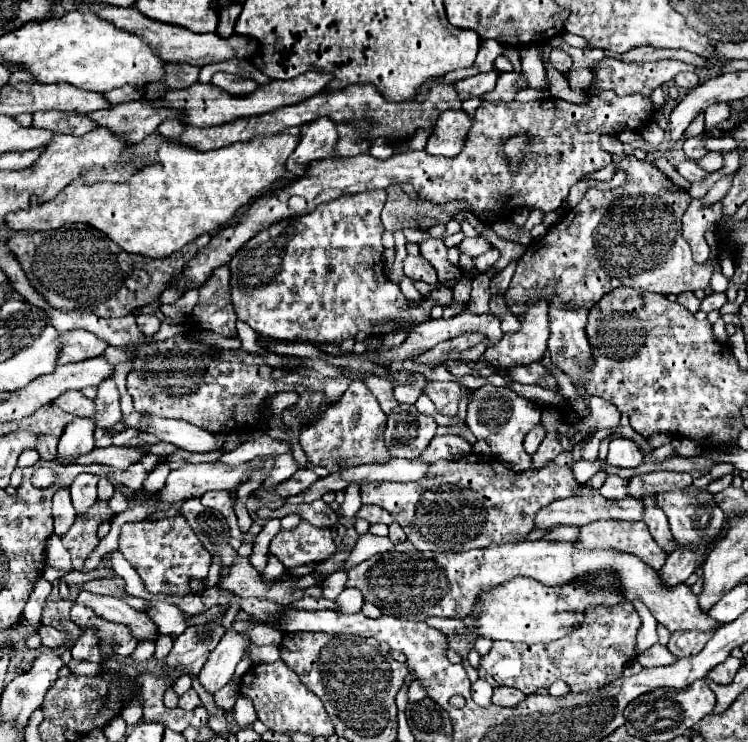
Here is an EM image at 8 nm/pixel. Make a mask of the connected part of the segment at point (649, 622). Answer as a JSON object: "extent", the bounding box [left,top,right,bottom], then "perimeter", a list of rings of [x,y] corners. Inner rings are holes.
{"extent":[636,607,658,653],"perimeter":[[[636,607],[636,611],[642,619],[642,625],[638,629],[638,653],[642,653],[646,647],[652,647],[658,641],[658,635],[656,635],[658,621],[652,617],[652,613],[646,607]]]}

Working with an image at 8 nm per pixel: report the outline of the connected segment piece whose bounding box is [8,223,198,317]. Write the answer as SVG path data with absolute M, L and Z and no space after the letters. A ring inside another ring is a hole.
M84 223L66 225L50 231L18 231L8 239L10 251L16 255L20 267L24 269L30 285L56 309L62 311L88 311L98 317L124 317L134 309L160 299L162 291L170 287L172 279L178 279L188 253L188 259L196 255L198 247L190 243L178 255L166 259L148 259L142 255L132 255L122 251L108 235L88 227ZM132 269L148 271L150 285L140 291L130 291L124 281Z

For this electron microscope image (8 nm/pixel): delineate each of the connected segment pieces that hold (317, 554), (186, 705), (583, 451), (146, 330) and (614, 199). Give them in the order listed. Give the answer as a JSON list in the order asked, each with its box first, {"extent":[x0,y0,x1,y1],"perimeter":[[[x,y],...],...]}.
[{"extent":[270,519,336,569],"perimeter":[[[304,519],[296,529],[280,529],[270,541],[270,553],[276,555],[286,569],[324,561],[334,551],[336,543],[332,539],[332,529],[314,527]]]},{"extent":[178,689,202,711],"perimeter":[[[194,689],[186,691],[186,693],[180,697],[180,701],[178,701],[178,707],[186,709],[186,711],[196,709],[196,707],[200,707],[200,705],[202,705],[202,701],[200,701],[200,697],[198,697],[198,693],[196,693]]]},{"extent":[572,428,616,463],"perimeter":[[[614,428],[599,429],[590,441],[582,441],[577,444],[572,450],[573,463],[579,462],[582,457],[597,457],[601,441],[615,432],[616,430]]]},{"extent":[136,315,160,335],"perimeter":[[[138,315],[136,323],[144,335],[156,335],[160,329],[160,319],[156,315]]]},{"extent":[506,157,716,315],"perimeter":[[[624,157],[616,169],[624,169],[628,173],[628,179],[622,187],[616,189],[588,189],[582,197],[582,201],[568,209],[564,219],[548,229],[548,233],[534,243],[528,245],[526,253],[518,261],[516,273],[512,277],[510,289],[506,291],[506,305],[512,309],[514,315],[522,311],[518,303],[530,303],[530,299],[538,299],[542,295],[542,289],[546,287],[546,279],[558,279],[554,295],[550,295],[552,305],[566,305],[566,307],[592,307],[602,299],[602,295],[610,293],[616,287],[634,287],[634,289],[646,289],[654,293],[684,293],[684,291],[696,291],[704,289],[714,275],[716,267],[708,259],[706,263],[696,263],[692,257],[692,249],[686,239],[682,239],[682,215],[688,209],[692,197],[668,185],[666,175],[652,163],[640,161],[636,157]]]}]

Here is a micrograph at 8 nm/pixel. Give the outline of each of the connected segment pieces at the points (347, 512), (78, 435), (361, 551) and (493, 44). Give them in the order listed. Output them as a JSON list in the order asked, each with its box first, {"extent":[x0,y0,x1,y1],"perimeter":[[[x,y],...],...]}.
[{"extent":[338,485,362,521],"perimeter":[[[348,485],[348,487],[346,487],[346,499],[344,499],[344,503],[340,505],[340,515],[338,515],[338,517],[346,519],[346,521],[354,521],[354,519],[356,519],[356,513],[358,513],[358,509],[362,507],[358,491],[360,491],[360,487],[356,487],[356,485]]]},{"extent":[56,419,94,465],"perimeter":[[[74,419],[70,427],[62,433],[62,439],[58,443],[58,457],[56,461],[60,465],[70,465],[74,457],[86,455],[94,449],[94,421],[92,419]]]},{"extent":[344,533,392,567],"perimeter":[[[364,533],[360,535],[360,541],[354,545],[354,551],[350,553],[348,561],[344,563],[344,567],[350,567],[350,565],[356,565],[360,561],[366,561],[368,557],[372,555],[378,555],[378,553],[384,553],[384,551],[390,551],[392,543],[388,537],[376,537],[372,533]]]},{"extent":[476,39,502,71],"perimeter":[[[486,39],[484,43],[482,43],[482,47],[480,47],[480,51],[478,51],[478,57],[476,57],[476,67],[480,69],[480,71],[490,71],[490,69],[494,69],[492,67],[492,63],[494,63],[494,59],[498,57],[498,55],[502,55],[502,45],[498,43],[498,41],[492,41],[492,39]]]}]

